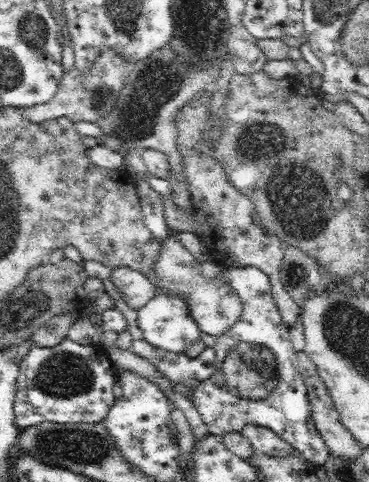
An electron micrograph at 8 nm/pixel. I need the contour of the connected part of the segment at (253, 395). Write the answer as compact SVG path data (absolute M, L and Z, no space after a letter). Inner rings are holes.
M222 266L220 277L230 285L242 299L243 314L236 324L219 336L214 348L214 374L208 380L202 380L193 390L192 402L201 414L210 434L222 436L226 432L241 432L247 425L268 427L278 436L287 440L296 451L314 465L324 465L329 456L322 435L312 418L312 408L304 379L298 370L297 351L290 341L290 328L285 326L271 293L268 275L256 267Z

